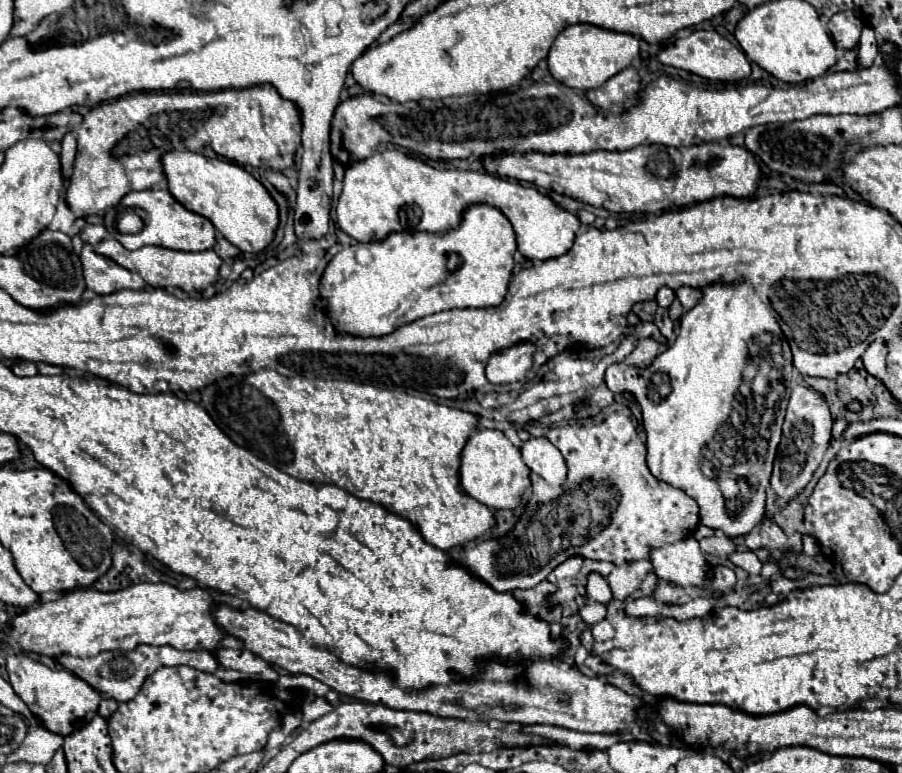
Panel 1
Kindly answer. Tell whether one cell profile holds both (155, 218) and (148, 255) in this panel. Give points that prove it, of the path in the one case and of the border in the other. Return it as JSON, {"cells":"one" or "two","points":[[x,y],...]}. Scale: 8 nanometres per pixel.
{"cells":"two","points":[[109,237],[120,242],[129,251],[138,250],[138,248],[146,244],[184,252],[199,252],[212,249]]}

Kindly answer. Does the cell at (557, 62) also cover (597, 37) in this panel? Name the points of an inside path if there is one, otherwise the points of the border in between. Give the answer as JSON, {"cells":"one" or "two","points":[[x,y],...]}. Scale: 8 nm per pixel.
{"cells":"one","points":[[574,45]]}

